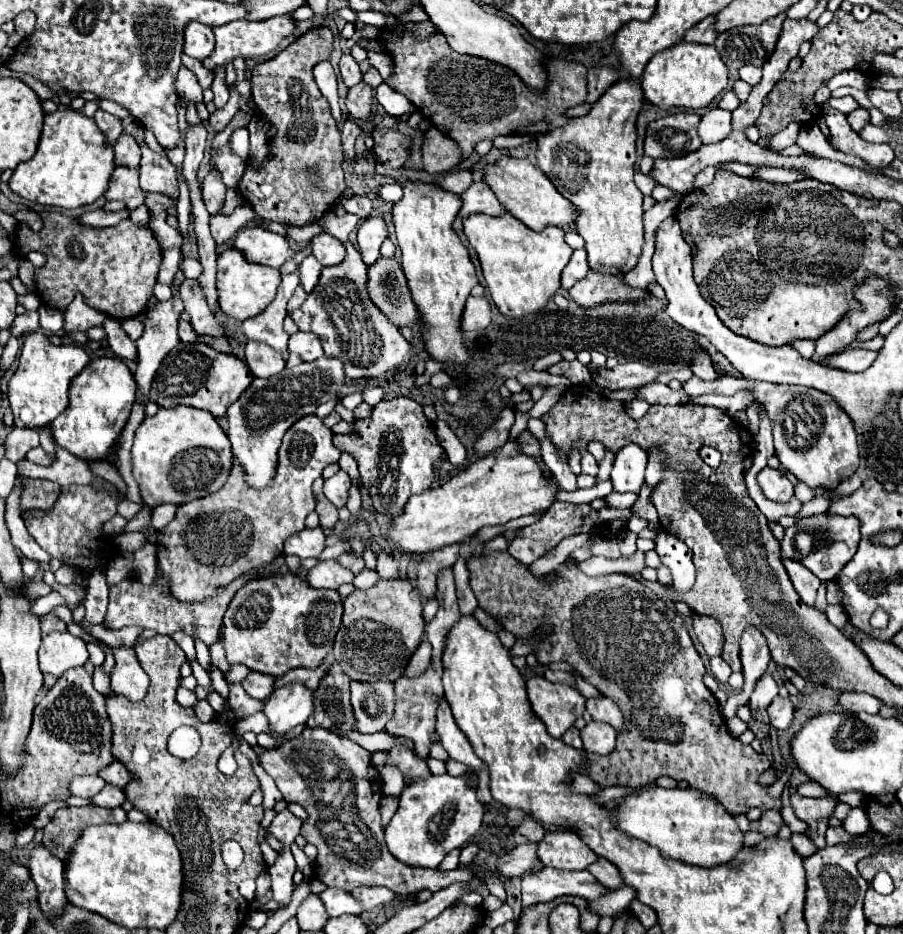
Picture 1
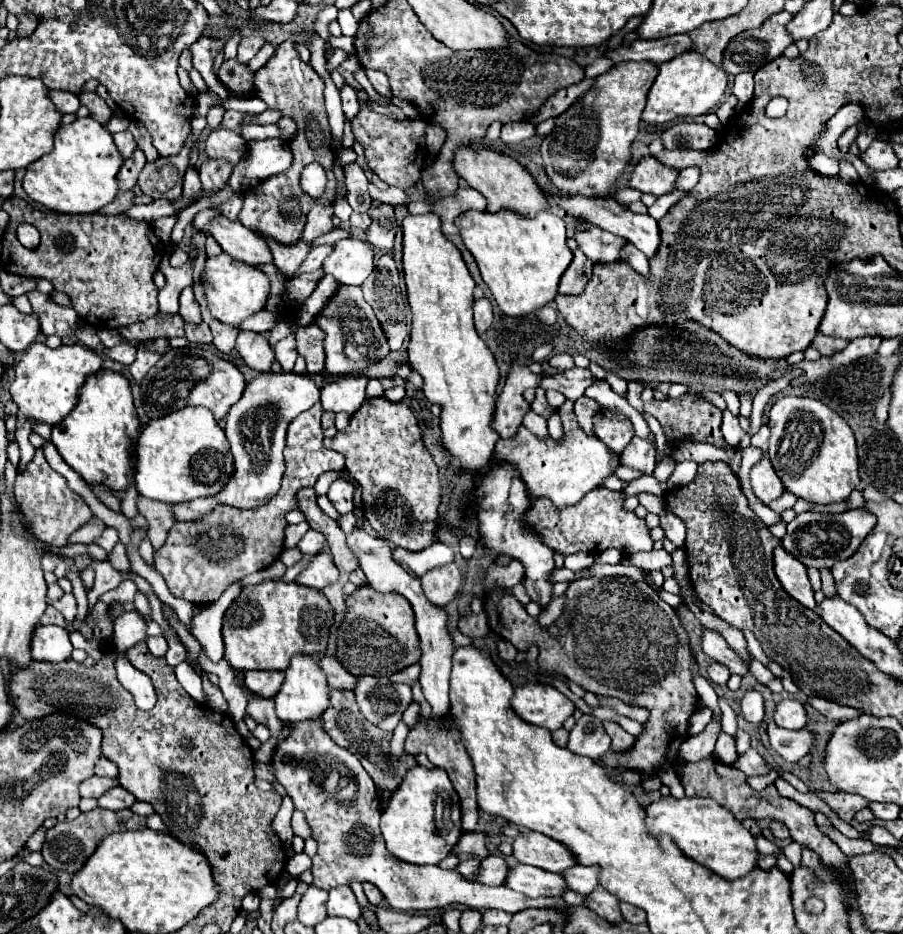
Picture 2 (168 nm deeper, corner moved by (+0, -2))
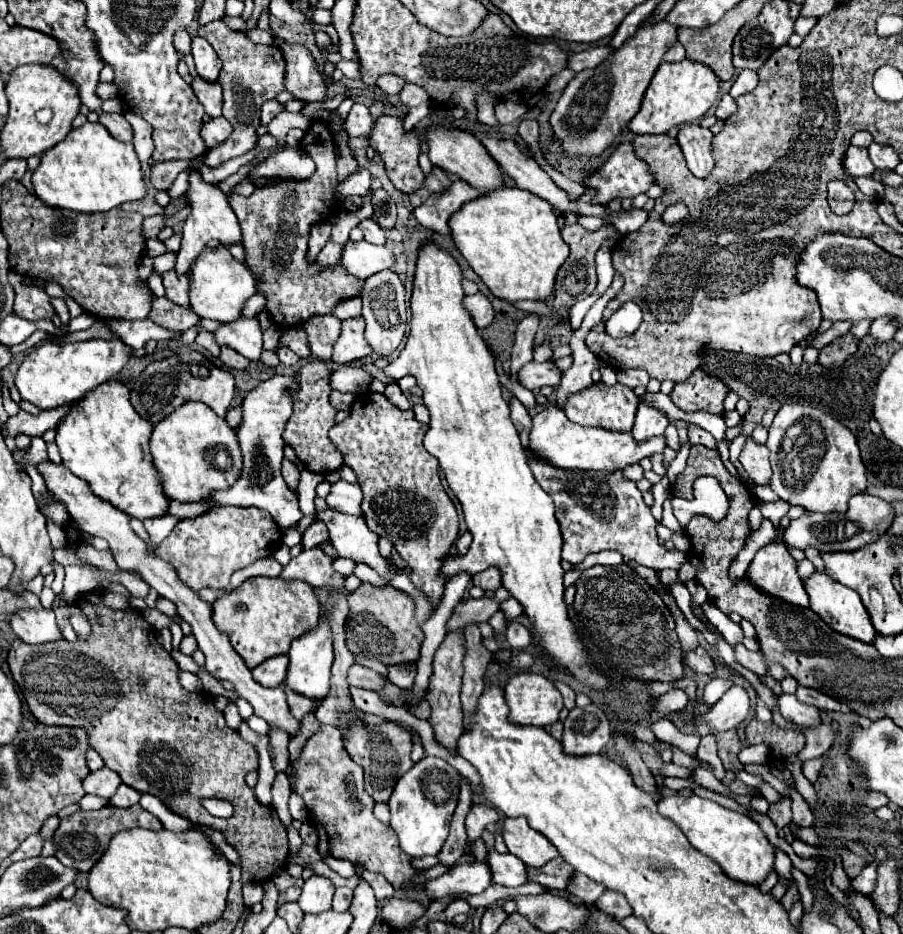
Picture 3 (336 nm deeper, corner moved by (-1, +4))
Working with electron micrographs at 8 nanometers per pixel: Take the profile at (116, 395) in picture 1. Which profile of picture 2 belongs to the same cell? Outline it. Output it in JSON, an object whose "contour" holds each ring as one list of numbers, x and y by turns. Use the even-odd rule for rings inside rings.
{"contour":[[100,370,90,376,80,392,76,408,58,424,52,426,52,444,70,468,74,468,90,486,102,484,122,498,130,480,134,482,132,446,140,436,140,420,132,404,130,382,116,372]]}

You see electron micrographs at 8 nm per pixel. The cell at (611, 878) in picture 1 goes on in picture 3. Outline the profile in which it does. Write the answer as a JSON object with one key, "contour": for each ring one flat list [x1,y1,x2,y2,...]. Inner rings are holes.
{"contour":[[555,858,551,862,547,862,541,868,529,868,531,874,531,882,539,882,547,888,555,888,555,890,565,890,567,882,573,878,573,868,563,862,563,858]]}

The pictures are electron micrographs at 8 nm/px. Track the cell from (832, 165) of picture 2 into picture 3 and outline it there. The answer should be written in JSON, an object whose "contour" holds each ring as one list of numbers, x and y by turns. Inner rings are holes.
{"contour":[[851,176,853,182,859,186,859,190,867,196,879,196,883,198,883,184,881,182,875,182,873,178,869,176]]}

